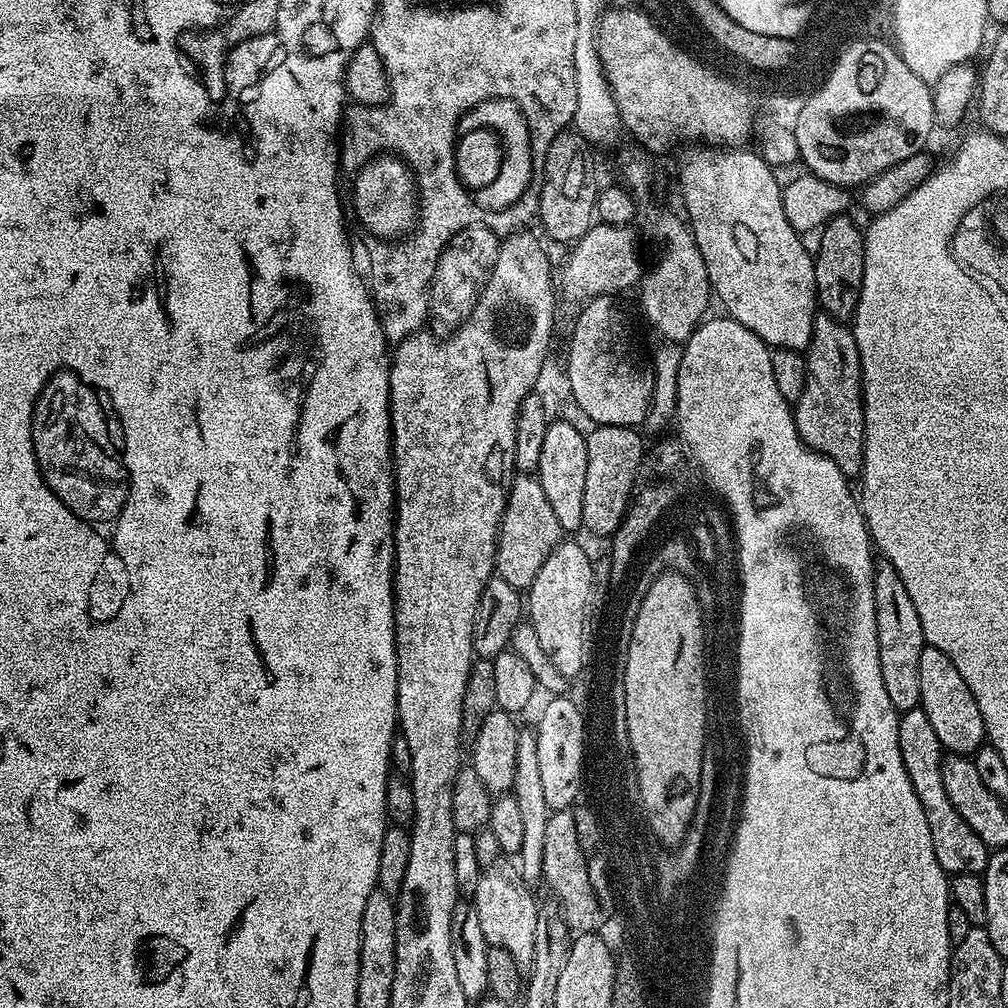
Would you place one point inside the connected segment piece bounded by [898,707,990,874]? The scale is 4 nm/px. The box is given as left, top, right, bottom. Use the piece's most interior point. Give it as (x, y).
(958, 849)

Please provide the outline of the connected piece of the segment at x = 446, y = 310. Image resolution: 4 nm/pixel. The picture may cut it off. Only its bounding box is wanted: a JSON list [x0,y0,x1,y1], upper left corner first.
[430,224,500,336]

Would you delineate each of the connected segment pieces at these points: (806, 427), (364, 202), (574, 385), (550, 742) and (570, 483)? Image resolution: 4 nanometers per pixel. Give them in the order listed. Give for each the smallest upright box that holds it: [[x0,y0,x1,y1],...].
[[794,315,864,477],[353,154,418,240],[568,294,656,428],[534,698,582,810],[536,419,588,534]]

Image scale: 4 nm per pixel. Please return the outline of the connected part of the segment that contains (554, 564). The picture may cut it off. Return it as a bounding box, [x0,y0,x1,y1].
[526,538,594,678]

